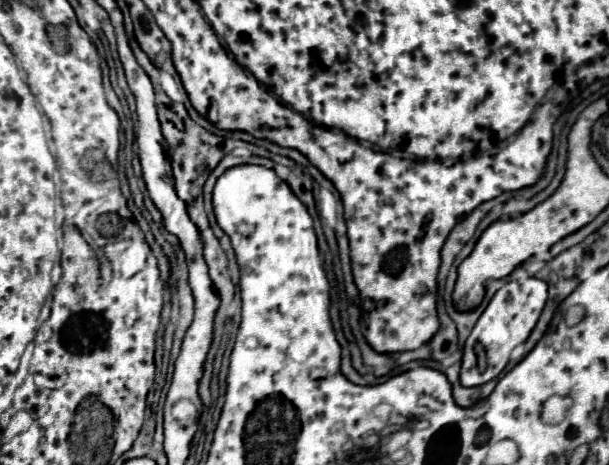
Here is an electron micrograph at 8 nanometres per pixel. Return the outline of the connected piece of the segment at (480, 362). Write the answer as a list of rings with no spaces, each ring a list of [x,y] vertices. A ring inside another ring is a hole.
[[[526,278],[524,282],[506,282],[490,300],[482,316],[478,318],[472,334],[464,344],[460,384],[482,386],[496,378],[508,364],[508,354],[522,342],[536,326],[540,312],[546,304],[546,282],[538,278]],[[480,346],[480,348],[478,348]]]

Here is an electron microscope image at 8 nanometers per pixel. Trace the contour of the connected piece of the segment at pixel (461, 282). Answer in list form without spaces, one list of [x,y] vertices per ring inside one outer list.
[[[534,208],[516,220],[508,222],[496,220],[492,226],[484,230],[472,254],[458,266],[458,280],[452,294],[456,308],[462,312],[478,308],[480,302],[484,300],[488,280],[506,278],[516,266],[544,250],[548,250],[548,210]]]

